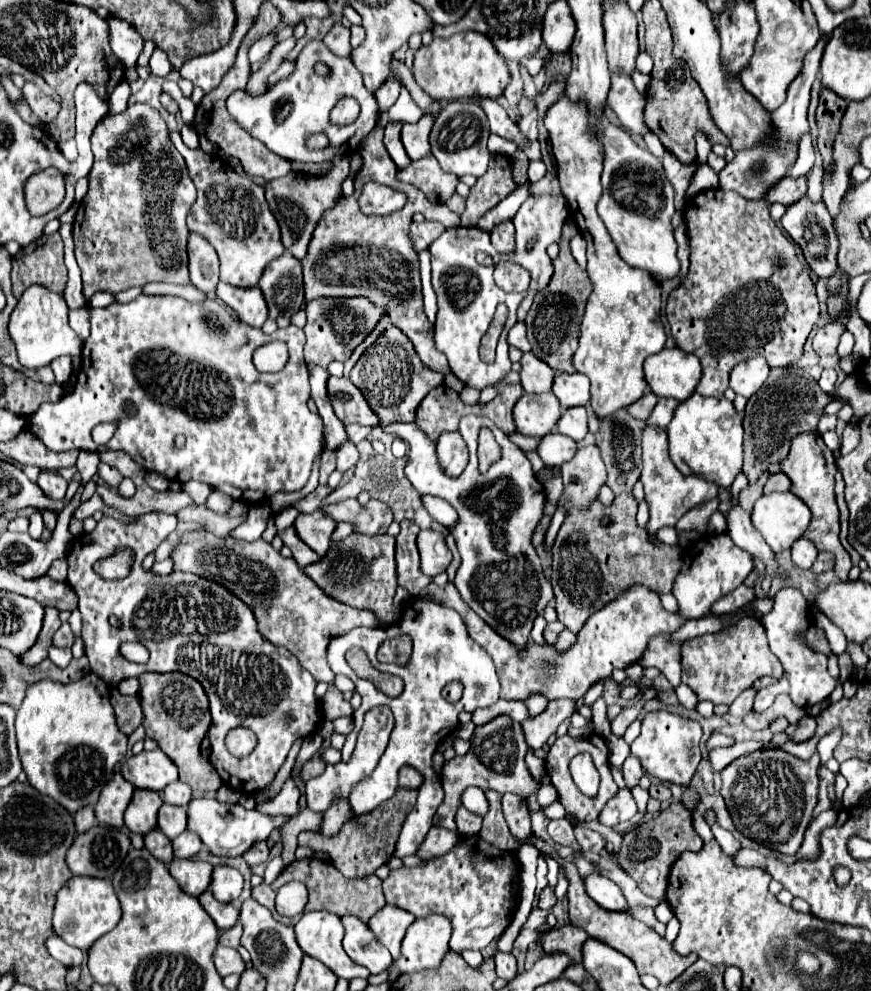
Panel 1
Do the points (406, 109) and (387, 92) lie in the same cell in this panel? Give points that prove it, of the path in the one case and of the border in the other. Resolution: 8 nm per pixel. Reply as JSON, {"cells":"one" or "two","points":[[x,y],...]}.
{"cells":"two","points":[[379,112],[389,111],[390,107],[394,105],[396,99],[400,96],[402,85],[392,76]]}

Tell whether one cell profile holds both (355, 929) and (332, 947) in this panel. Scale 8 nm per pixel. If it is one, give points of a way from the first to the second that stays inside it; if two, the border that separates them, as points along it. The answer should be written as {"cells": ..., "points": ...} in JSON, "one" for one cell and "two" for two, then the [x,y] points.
{"cells":"two","points":[[341,918],[345,929],[343,938],[344,951],[346,951],[352,961],[369,969],[371,976]]}

